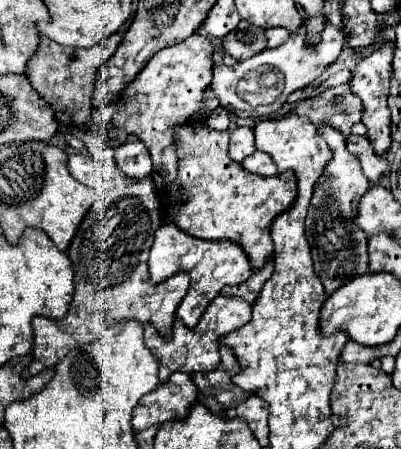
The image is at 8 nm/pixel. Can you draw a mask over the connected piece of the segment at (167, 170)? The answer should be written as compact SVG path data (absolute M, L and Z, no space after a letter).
M193 34L185 42L159 50L149 64L137 74L125 90L121 90L119 100L123 106L113 114L111 124L127 130L127 134L135 134L149 150L153 160L153 184L159 192L163 222L171 224L177 216L177 206L185 198L179 184L175 184L177 176L177 152L175 152L175 128L193 124L197 116L203 112L203 92L211 84L213 76L213 44L207 36Z

